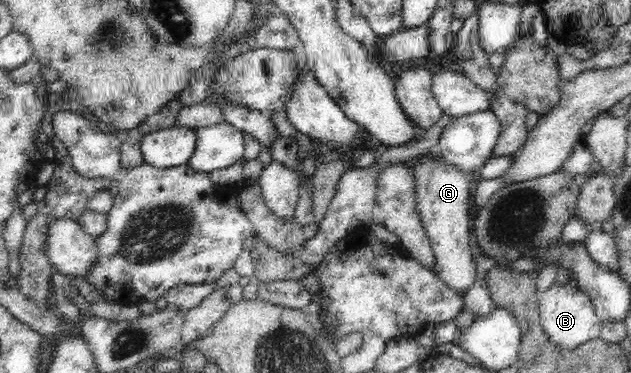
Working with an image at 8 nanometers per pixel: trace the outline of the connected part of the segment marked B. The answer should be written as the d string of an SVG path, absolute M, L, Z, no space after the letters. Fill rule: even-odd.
M574 280L564 284L554 282L547 290L540 292L538 307L544 332L556 348L568 351L585 341L600 338L604 321L596 313L592 298Z

